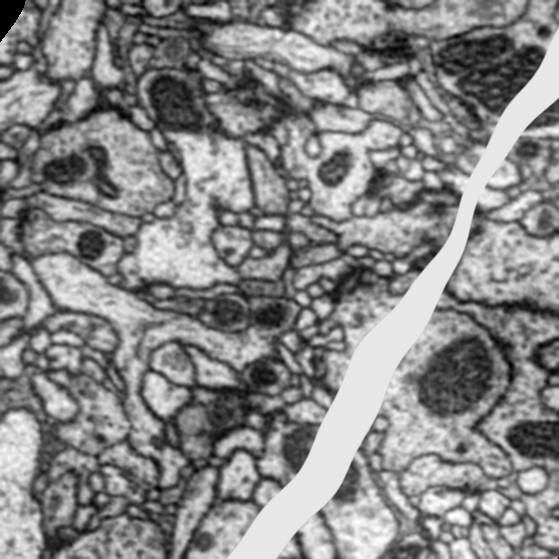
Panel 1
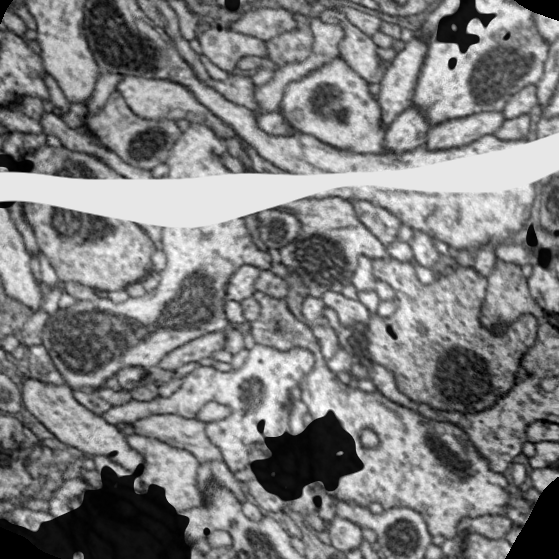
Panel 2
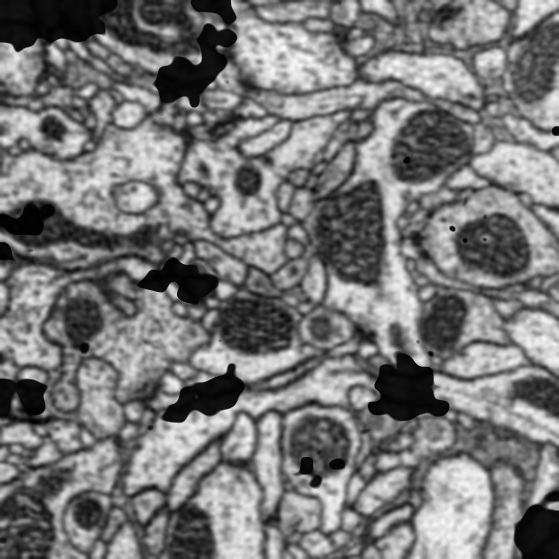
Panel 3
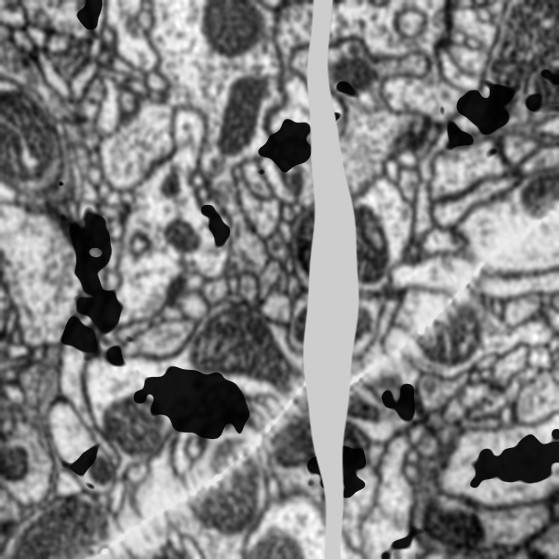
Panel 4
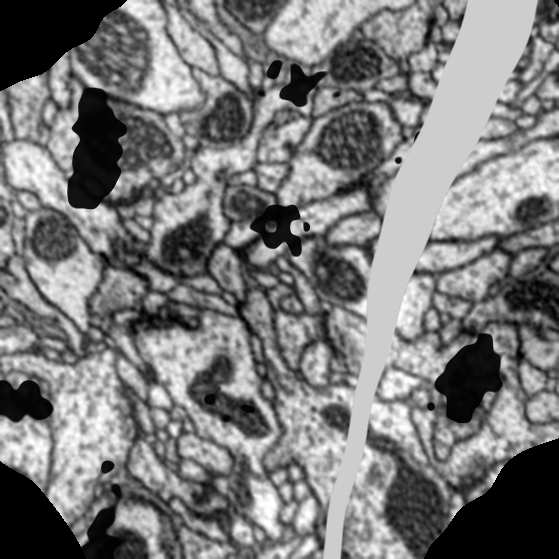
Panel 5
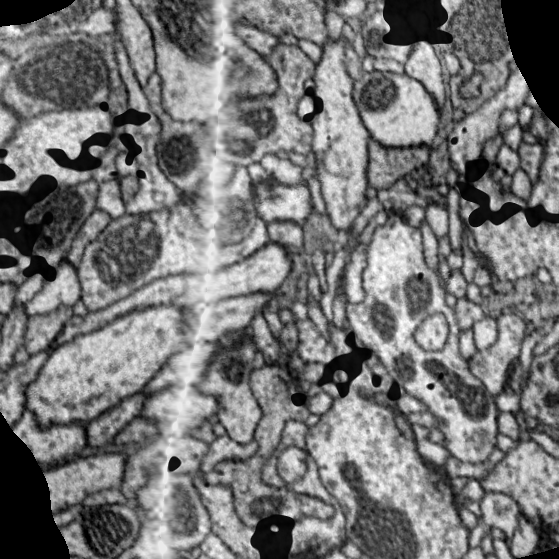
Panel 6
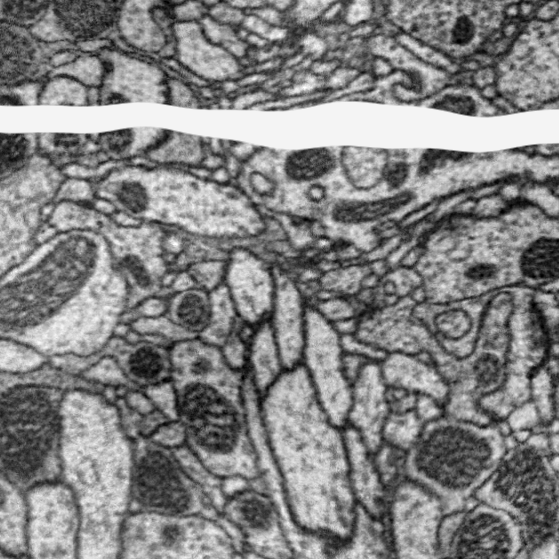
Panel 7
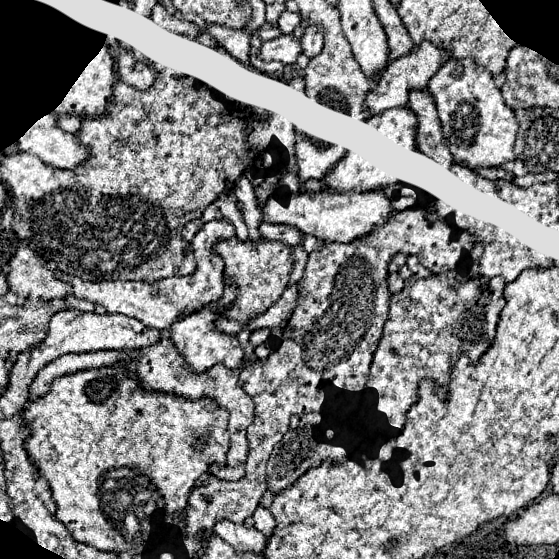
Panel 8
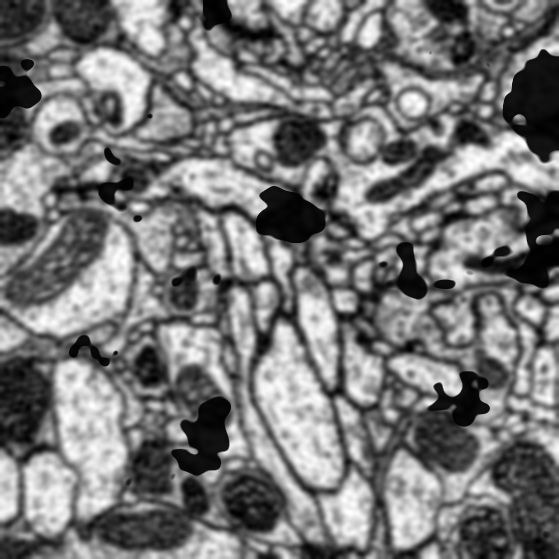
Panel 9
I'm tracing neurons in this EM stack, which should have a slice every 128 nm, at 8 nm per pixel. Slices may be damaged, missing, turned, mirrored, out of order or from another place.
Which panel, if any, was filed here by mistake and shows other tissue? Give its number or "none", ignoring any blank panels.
8

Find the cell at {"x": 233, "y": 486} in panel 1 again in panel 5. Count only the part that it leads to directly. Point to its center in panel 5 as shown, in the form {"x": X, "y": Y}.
{"x": 358, "y": 229}

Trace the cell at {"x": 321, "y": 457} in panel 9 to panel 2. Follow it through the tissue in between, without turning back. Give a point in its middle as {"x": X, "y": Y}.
{"x": 486, "y": 51}

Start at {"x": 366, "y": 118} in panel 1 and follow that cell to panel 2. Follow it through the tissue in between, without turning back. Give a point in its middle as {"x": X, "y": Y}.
{"x": 191, "y": 434}

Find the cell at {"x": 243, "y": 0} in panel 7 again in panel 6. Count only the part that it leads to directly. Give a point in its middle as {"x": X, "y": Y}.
{"x": 529, "y": 156}

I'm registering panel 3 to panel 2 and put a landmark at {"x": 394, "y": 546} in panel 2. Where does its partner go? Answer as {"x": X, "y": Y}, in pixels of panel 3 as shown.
{"x": 58, "y": 119}

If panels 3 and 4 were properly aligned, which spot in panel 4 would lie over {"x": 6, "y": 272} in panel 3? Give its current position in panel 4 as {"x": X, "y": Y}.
{"x": 272, "y": 0}

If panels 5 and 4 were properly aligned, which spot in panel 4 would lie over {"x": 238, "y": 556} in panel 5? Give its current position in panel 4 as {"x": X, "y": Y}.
{"x": 78, "y": 69}

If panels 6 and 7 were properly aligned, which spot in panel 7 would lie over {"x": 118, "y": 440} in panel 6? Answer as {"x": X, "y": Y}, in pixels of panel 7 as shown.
{"x": 395, "y": 502}

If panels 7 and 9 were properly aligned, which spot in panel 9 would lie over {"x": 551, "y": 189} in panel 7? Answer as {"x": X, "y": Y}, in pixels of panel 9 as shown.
{"x": 551, "y": 175}

